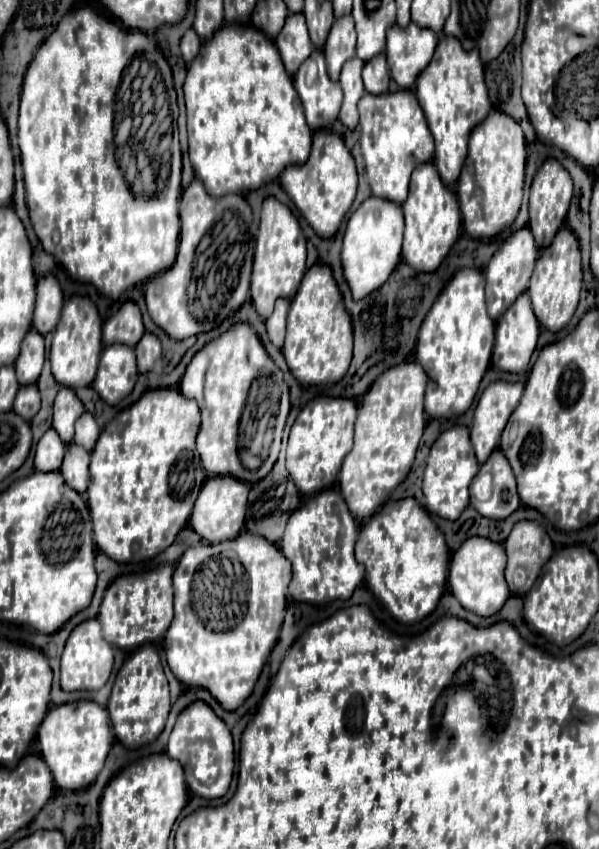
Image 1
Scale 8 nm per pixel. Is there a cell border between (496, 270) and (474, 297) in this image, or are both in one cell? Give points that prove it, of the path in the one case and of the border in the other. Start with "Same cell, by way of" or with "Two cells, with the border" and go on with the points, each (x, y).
Two cells, with the border (483, 271), (486, 279), (484, 290), (486, 295), (486, 312), (496, 322)

